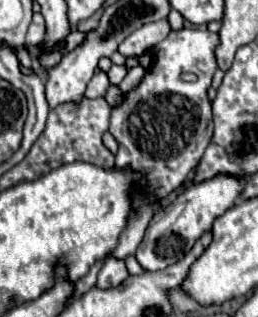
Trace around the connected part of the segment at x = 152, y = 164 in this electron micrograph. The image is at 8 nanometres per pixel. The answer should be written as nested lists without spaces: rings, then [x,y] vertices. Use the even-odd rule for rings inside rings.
[[[183,27],[181,31],[171,31],[169,37],[165,37],[161,45],[153,49],[153,63],[147,69],[143,81],[131,89],[117,107],[111,109],[109,133],[119,143],[115,165],[131,165],[131,169],[145,173],[147,179],[155,185],[153,197],[135,197],[137,215],[129,219],[129,225],[121,233],[121,241],[113,251],[113,257],[125,259],[127,255],[135,253],[137,245],[141,243],[145,225],[155,213],[153,203],[161,197],[167,197],[187,179],[187,173],[199,163],[213,137],[211,101],[207,91],[211,87],[213,73],[217,71],[217,45],[219,35],[207,29]],[[181,73],[195,73],[197,81],[185,83],[181,81]]]

